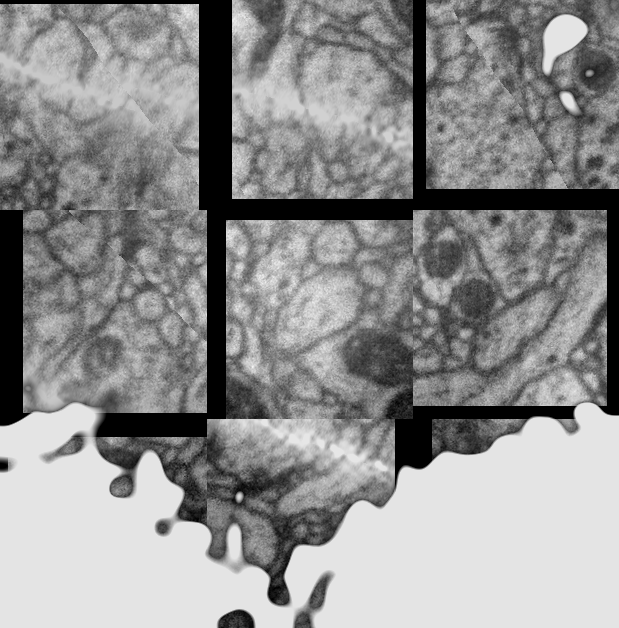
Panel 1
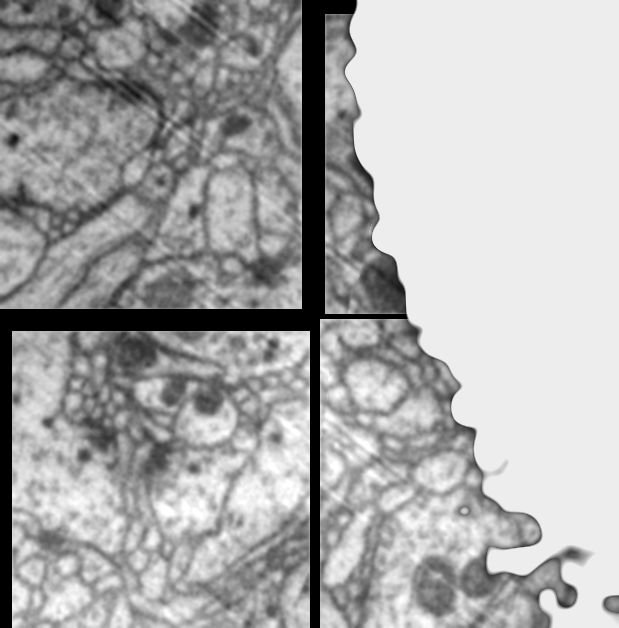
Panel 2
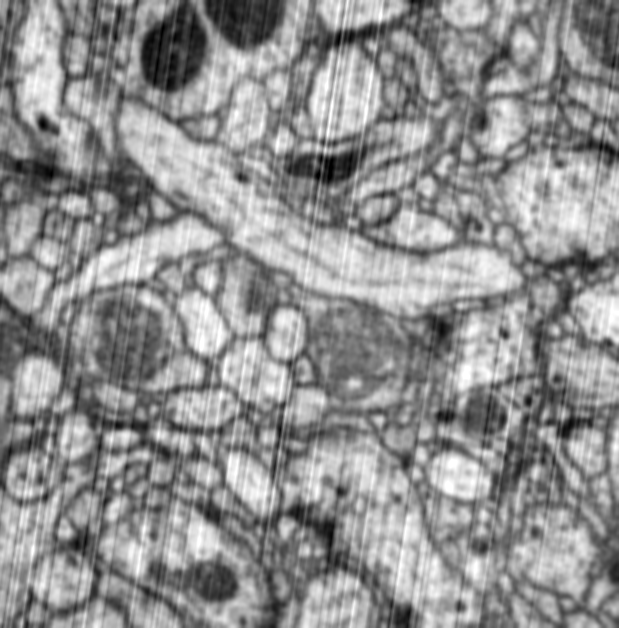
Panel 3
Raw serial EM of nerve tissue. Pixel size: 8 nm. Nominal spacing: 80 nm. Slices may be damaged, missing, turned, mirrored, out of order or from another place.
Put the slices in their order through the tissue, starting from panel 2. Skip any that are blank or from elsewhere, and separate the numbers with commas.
2, 1, 3

